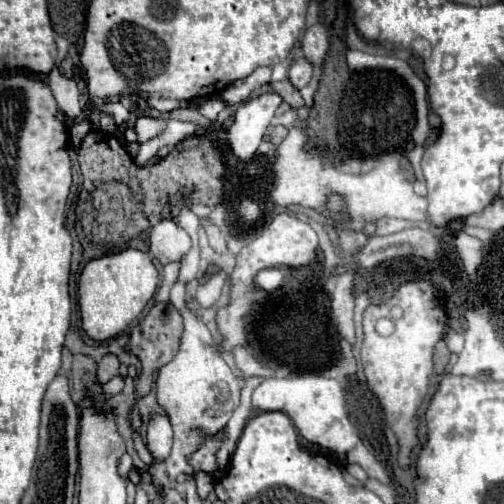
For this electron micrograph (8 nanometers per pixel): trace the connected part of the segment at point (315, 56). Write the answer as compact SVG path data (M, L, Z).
M321 22L309 26L303 34L303 46L301 48L305 52L305 58L309 58L311 64L323 64L327 48L329 48L327 28Z

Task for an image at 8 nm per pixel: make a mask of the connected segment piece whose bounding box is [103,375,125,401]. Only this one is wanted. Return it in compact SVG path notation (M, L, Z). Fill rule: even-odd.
M120 375L112 378L106 385L103 385L105 400L108 401L111 397L122 391L125 385L125 380Z

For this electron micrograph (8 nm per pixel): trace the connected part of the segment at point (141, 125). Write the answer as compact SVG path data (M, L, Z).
M149 116L139 118L137 124L135 124L135 130L137 130L137 136L139 136L139 144L161 136L165 132L165 128L167 128L167 122L163 118L149 118Z

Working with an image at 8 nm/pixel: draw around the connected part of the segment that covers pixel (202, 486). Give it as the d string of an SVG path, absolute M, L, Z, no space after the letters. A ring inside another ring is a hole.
M197 472L195 480L197 480L197 492L201 494L201 498L207 498L215 486L215 476L209 472Z

